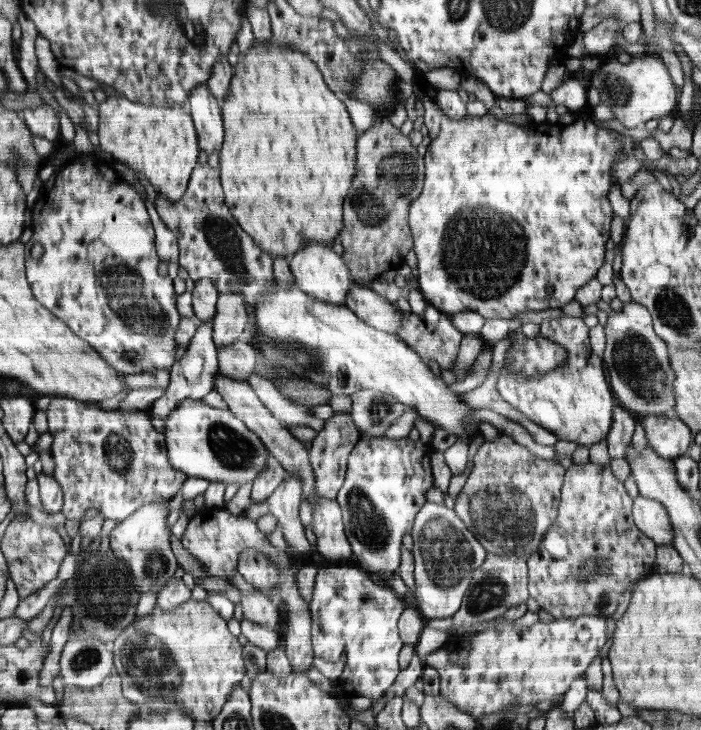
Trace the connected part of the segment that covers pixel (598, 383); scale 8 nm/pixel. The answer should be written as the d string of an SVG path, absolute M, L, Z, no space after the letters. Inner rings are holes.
M572 316L543 320L540 325L539 335L564 345L568 358L556 370L532 380L524 380L522 376L514 376L514 372L510 372L508 358L504 357L496 380L500 397L514 409L524 413L533 423L553 432L558 441L576 442L578 446L589 448L607 440L612 428L612 398L615 395L609 384L604 360L596 355L589 343L591 329L586 326L582 317Z

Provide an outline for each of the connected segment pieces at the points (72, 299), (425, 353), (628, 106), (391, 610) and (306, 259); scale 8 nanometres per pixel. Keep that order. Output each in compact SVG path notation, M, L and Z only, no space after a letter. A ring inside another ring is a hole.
M77 157L76 162L72 160L55 170L50 179L42 185L39 198L32 211L34 214L34 221L31 224L32 231L30 233L32 238L25 244L26 254L29 254L36 242L39 242L44 248L43 254L38 259L34 259L32 256L27 256L25 259L25 272L28 275L29 283L32 285L33 295L47 309L50 309L50 312L53 312L57 317L61 317L61 320L78 336L90 343L92 348L97 349L98 355L102 359L109 361L119 373L127 375L156 370L170 371L173 364L177 362L176 331L178 331L181 316L177 309L176 292L174 292L174 286L172 286L172 279L168 278L168 272L166 272L166 262L156 254L156 230L153 228L153 224L150 224L151 218L148 218L148 212L146 212L146 206L144 206L140 194L136 190L132 190L124 182L124 179L120 180L118 174L112 170L112 166L108 168L104 162L100 162L96 158L94 160L82 160Z
M401 308L403 328L396 332L398 338L415 349L426 362L434 358L440 368L454 372L454 361L463 334L454 326L449 314L440 311L437 326L430 325L424 313L417 315Z
M653 53L642 59L634 58L629 64L612 58L591 70L591 73L589 88L598 90L600 102L609 106L616 119L628 129L645 124L651 119L660 120L677 113L677 87L673 84L665 64Z
M351 562L340 565L326 564L318 571L315 578L314 595L310 609L312 610L312 643L314 656L331 663L344 660L344 672L338 683L338 691L350 696L366 696L376 700L384 697L386 690L394 684L398 676L398 652L402 648L402 638L398 638L398 618L404 610L404 602L398 594L376 586L366 572L350 566Z
M314 240L314 242L306 244L301 251L293 254L288 260L295 284L302 289L302 292L309 293L310 296L324 300L328 304L346 306L349 291L354 285L353 277L349 267L345 264L344 257L334 252L332 246L327 247Z

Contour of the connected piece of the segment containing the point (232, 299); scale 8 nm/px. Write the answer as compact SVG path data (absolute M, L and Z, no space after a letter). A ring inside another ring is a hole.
M221 293L217 300L217 314L212 322L212 338L216 348L230 346L239 340L247 327L247 318L242 294Z

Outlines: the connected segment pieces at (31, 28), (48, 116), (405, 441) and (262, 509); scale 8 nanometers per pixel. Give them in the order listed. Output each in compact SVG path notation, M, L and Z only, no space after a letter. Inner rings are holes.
M25 17L21 21L21 32L22 37L19 43L20 49L18 50L20 59L17 60L17 64L29 86L37 84L36 75L40 71L35 54L36 36L38 36L39 32L36 30L36 25Z
M40 104L36 108L24 108L20 112L30 132L36 136L42 136L46 140L58 142L60 135L60 114L54 111L51 104Z
M371 437L370 442L361 438L349 456L348 474L336 498L344 513L345 533L355 561L384 582L400 571L402 536L411 534L414 519L427 502L426 492L436 486L430 464L432 452L432 444L426 445L421 439Z
M287 473L287 476L275 491L261 503L254 503L247 509L250 519L258 520L264 514L273 514L277 518L278 527L282 530L284 540L300 558L309 562L313 560L311 551L314 546L306 539L305 528L300 521L298 510L302 500L302 482Z

